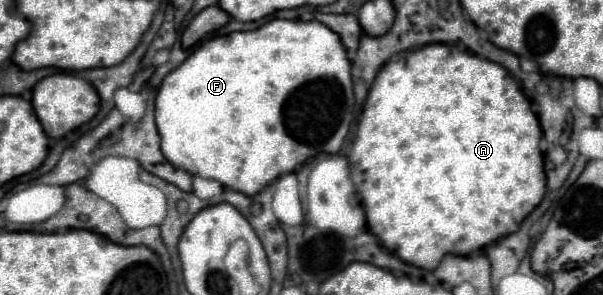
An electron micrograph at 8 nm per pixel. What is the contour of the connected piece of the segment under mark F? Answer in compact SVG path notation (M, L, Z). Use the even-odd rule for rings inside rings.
M272 19L258 29L220 35L220 37L208 39L202 45L198 45L180 67L176 67L174 71L170 71L164 77L164 81L156 93L156 115L154 117L156 117L156 127L158 127L158 133L162 139L160 149L174 167L184 169L192 175L200 175L204 179L220 181L224 187L252 197L252 195L260 193L266 185L270 185L274 179L292 173L298 165L306 163L308 159L312 159L320 153L330 153L330 155L338 153L344 143L344 137L350 129L350 123L352 123L352 109L354 109L354 91L352 91L352 79L350 79L350 61L346 57L344 45L340 45L340 37L336 37L336 33L332 33L326 25L322 25L318 21Z

